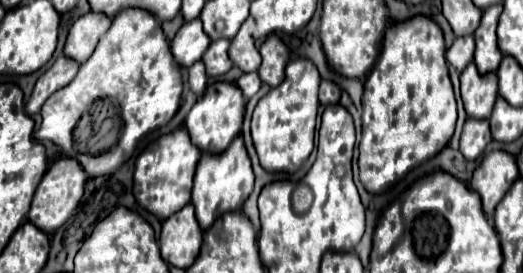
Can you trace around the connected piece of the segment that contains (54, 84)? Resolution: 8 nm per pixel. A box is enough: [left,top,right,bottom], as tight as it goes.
[25,56,79,114]

